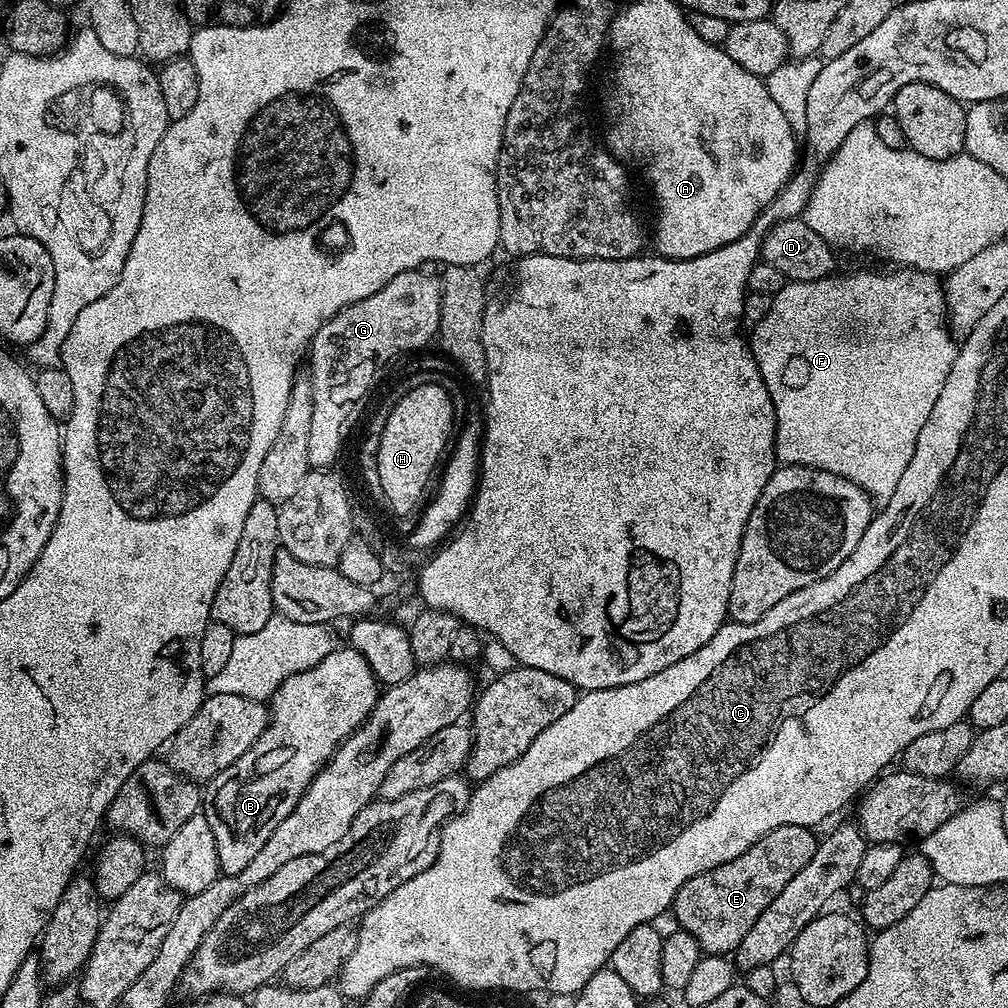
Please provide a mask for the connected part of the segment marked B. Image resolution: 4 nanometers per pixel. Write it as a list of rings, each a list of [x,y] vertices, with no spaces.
[[[333,647],[332,652],[318,662],[318,666],[286,678],[286,682],[282,682],[272,696],[268,725],[266,730],[262,730],[258,742],[254,742],[254,746],[250,746],[250,750],[234,762],[234,766],[226,766],[222,774],[207,781],[202,796],[202,815],[210,822],[210,830],[214,830],[214,846],[218,846],[218,862],[225,877],[242,874],[246,865],[254,862],[258,850],[266,846],[266,838],[270,838],[270,834],[278,830],[282,818],[289,816],[294,806],[298,806],[298,798],[302,798],[304,791],[312,785],[312,780],[323,770],[325,762],[335,754],[336,747],[374,710],[382,691],[374,670],[370,670],[370,662],[366,662],[358,650],[343,647]]]

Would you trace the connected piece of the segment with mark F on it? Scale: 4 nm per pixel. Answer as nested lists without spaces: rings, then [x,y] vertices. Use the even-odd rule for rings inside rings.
[[[914,268],[892,271],[896,272],[888,272],[885,276],[879,276],[876,272],[848,272],[845,276],[833,274],[810,282],[794,280],[785,283],[784,288],[772,297],[770,310],[766,310],[766,318],[762,318],[762,322],[758,322],[751,329],[752,340],[750,336],[752,357],[774,402],[777,461],[784,466],[801,464],[846,478],[867,492],[876,502],[886,502],[890,494],[894,494],[906,466],[910,466],[918,434],[922,426],[926,426],[926,418],[930,418],[930,410],[934,410],[938,394],[942,394],[942,386],[950,375],[950,366],[954,366],[958,347],[957,341],[952,341],[954,336],[948,323],[948,303],[944,300],[941,277],[935,272],[917,272]]]

